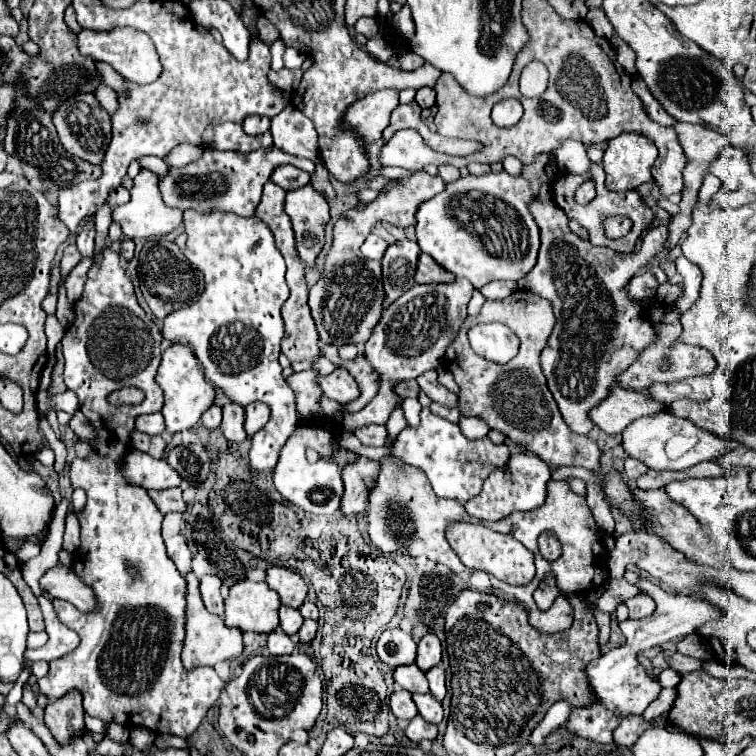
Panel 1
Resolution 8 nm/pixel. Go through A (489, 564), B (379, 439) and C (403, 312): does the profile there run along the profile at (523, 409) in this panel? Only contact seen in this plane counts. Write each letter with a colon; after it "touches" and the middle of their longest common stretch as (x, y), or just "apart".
A: apart
B: apart
C: touches (453, 341)

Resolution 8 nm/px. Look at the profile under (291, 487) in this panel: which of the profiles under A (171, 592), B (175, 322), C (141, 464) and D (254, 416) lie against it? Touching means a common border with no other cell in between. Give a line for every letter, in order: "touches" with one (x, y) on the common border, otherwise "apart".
A: apart
B: touches (283, 446)
C: apart
D: apart

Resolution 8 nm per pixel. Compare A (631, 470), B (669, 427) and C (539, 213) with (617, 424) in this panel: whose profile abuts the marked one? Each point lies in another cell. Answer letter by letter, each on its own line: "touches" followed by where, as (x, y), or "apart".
A: apart
B: touches (640, 417)
C: touches (598, 403)

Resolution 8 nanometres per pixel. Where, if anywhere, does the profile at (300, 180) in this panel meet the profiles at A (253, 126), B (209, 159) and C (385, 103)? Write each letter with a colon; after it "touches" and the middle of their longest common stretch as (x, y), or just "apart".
A: apart
B: touches (290, 164)
C: apart

